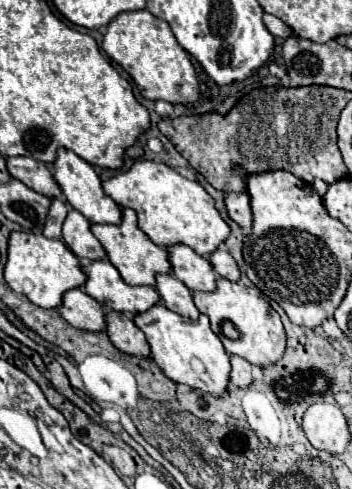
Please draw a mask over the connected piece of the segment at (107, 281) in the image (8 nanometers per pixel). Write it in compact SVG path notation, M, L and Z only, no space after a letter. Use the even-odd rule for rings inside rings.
M108 260L84 262L82 272L86 274L84 292L110 310L140 314L160 302L160 296L152 286L126 284Z

